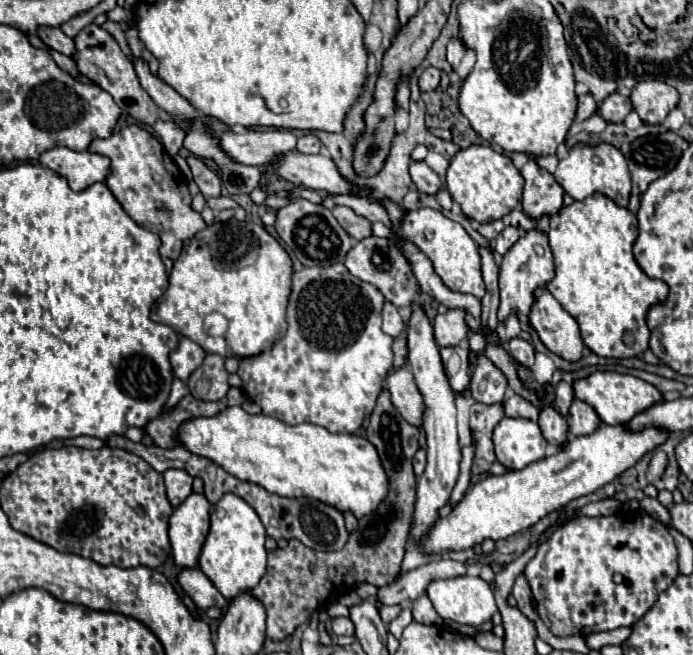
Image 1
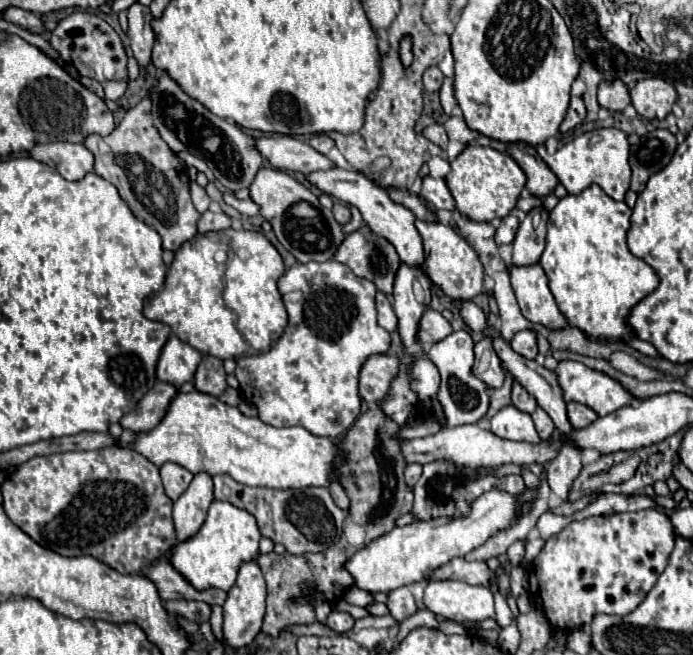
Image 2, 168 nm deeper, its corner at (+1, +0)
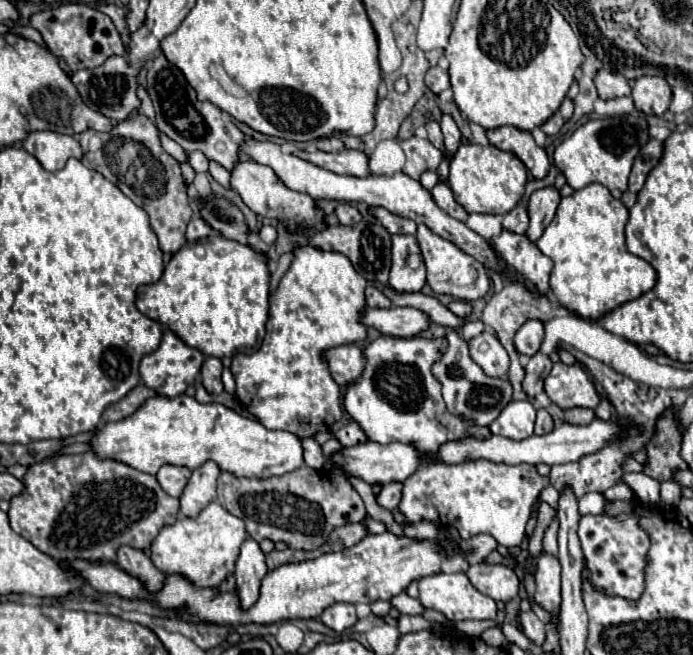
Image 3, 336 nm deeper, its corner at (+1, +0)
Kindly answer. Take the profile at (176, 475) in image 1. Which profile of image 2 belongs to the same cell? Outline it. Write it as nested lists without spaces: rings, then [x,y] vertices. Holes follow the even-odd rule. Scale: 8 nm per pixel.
[[[164,463],[160,467],[160,475],[162,475],[162,483],[164,483],[164,489],[166,489],[166,495],[172,501],[176,501],[186,491],[190,481],[194,479],[194,475],[188,469],[184,469],[184,467],[176,465],[176,463]]]

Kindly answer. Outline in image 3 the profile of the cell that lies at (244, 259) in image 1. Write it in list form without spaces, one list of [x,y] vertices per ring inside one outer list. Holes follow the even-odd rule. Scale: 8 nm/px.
[[[210,237],[200,241],[204,257],[198,257],[194,245],[178,249],[164,267],[162,277],[136,291],[136,307],[146,317],[166,325],[186,345],[204,355],[234,357],[238,351],[262,343],[268,321],[268,263],[250,247],[238,241]]]

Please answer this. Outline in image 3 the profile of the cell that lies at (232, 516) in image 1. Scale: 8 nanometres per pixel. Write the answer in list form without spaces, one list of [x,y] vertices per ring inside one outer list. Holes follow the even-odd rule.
[[[212,501],[198,517],[192,517],[192,519],[180,517],[180,519],[176,519],[176,523],[164,525],[158,533],[158,537],[150,545],[150,559],[154,561],[156,569],[166,573],[166,575],[168,573],[180,573],[180,575],[188,577],[198,587],[218,587],[234,571],[234,563],[238,559],[240,545],[246,537],[248,537],[248,533],[244,529],[242,519],[228,513],[218,501]]]

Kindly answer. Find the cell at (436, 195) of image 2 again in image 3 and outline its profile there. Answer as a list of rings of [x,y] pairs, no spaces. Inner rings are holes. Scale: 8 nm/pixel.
[[[438,183],[430,193],[432,193],[436,205],[438,205],[440,209],[444,209],[450,217],[454,217],[454,219],[458,219],[458,221],[466,221],[466,219],[468,219],[466,209],[456,203],[456,199],[454,199],[454,195],[452,195],[452,189],[450,189],[448,185]]]

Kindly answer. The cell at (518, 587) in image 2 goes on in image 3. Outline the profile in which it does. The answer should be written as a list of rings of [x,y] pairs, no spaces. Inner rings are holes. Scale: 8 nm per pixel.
[[[478,563],[478,565],[472,565],[466,571],[466,575],[480,593],[492,597],[494,601],[508,603],[510,599],[514,599],[518,595],[520,581],[518,581],[514,569],[510,569],[510,567]]]

